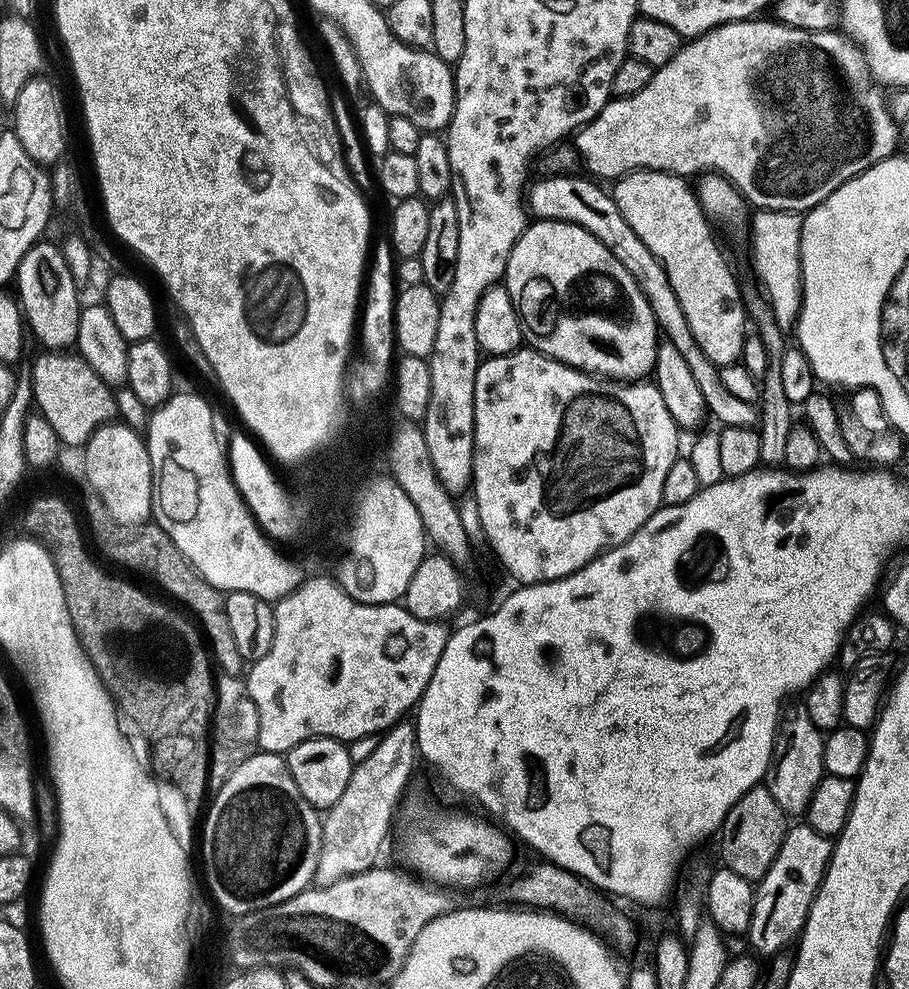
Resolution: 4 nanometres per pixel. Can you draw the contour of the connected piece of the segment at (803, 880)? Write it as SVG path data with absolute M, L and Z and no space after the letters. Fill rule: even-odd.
M806 822L785 831L782 846L766 872L755 885L752 914L746 933L746 939L753 953L758 952L765 958L779 954L791 945L804 929L812 908L813 898L824 880L832 857L833 841L822 834L818 834ZM792 941L792 943L790 943Z

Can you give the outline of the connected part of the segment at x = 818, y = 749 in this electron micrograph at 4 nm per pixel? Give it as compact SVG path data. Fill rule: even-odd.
M796 706L792 713L785 715L778 725L776 734L776 744L772 747L772 762L768 765L768 775L766 777L766 786L770 790L770 794L774 798L774 802L778 802L778 806L789 817L807 813L808 803L814 794L814 790L818 786L818 782L826 775L824 771L824 738L825 733L814 726L814 722L810 722L808 712L803 706Z

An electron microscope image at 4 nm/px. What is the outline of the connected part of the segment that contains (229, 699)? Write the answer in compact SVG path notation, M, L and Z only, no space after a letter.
M219 673L215 677L215 689L218 697L216 707L212 711L207 787L207 791L212 794L220 790L230 773L256 751L259 724L257 707L248 697L247 683L240 676Z

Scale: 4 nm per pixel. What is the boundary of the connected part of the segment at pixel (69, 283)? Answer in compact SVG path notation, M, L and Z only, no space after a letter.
M37 242L18 266L14 277L14 285L20 291L18 303L31 335L33 332L45 344L45 349L68 350L75 345L78 334L80 288L71 277L71 267L61 249L44 243Z

